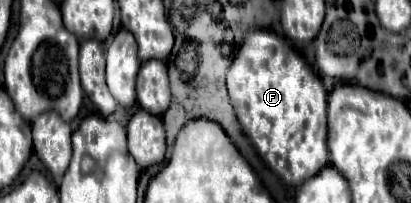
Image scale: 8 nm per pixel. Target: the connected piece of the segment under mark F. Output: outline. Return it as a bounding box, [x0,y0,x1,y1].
[227,28,327,186]

